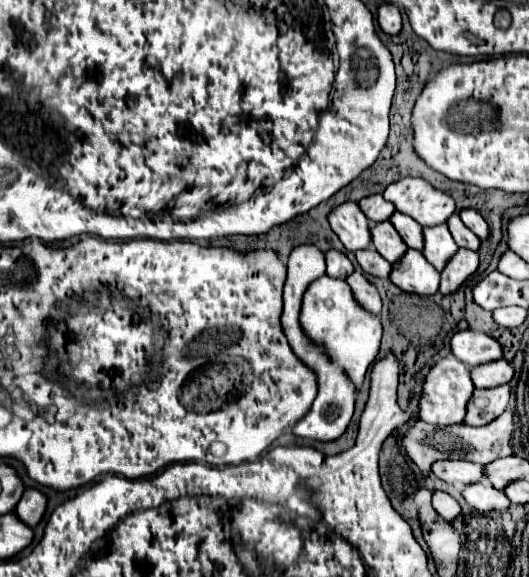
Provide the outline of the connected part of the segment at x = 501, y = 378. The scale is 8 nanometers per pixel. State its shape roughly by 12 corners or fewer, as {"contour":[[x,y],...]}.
{"contour":[[505,359],[471,369],[479,389],[509,383],[513,367]]}

